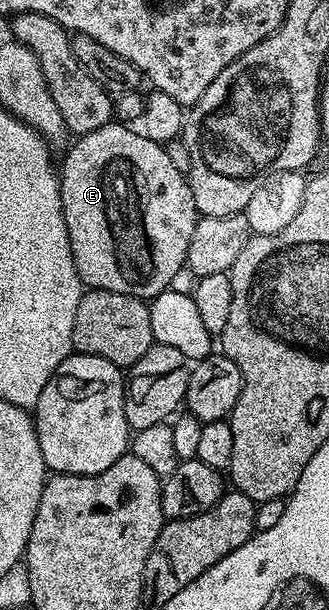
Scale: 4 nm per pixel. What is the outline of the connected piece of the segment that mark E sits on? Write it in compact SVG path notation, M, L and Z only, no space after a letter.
M112 121L106 123L101 129L93 129L93 133L85 133L78 136L74 140L75 144L68 149L63 163L61 159L59 188L61 189L61 201L63 202L63 216L69 233L69 245L73 253L73 261L77 265L77 273L81 277L84 288L125 293L126 295L135 295L138 299L144 301L150 301L156 295L168 290L173 281L173 273L177 273L185 266L187 250L189 249L189 237L193 237L193 229L197 222L197 212L188 176L183 175L181 169L177 169L177 165L173 165L166 146L162 143L155 143L149 137L145 137L142 130L136 129L134 131L131 127L134 126Z

